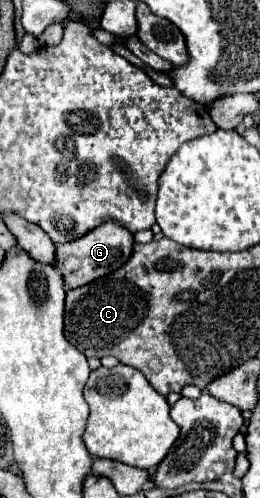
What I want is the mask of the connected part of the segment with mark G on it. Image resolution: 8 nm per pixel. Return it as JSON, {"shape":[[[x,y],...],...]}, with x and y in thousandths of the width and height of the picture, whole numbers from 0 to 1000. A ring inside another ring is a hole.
{"shape":[[[412,444],[404,452],[381,452],[373,460],[342,464],[327,476],[304,476],[296,484],[265,484],[242,492],[212,496],[212,512],[219,512],[219,540],[242,552],[242,564],[265,580],[281,576],[312,576],[327,568],[350,568],[442,540],[458,540],[504,512],[512,500],[512,472],[465,456],[458,448]]]}

